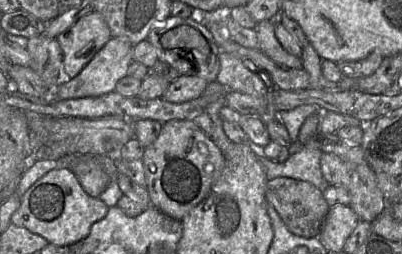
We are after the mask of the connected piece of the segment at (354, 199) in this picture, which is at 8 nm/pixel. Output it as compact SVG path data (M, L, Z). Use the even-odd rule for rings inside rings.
M323 152L320 166L329 185L344 187L349 191L349 207L360 221L372 223L384 212L385 200L377 185L375 172L368 163L356 164L333 153Z

